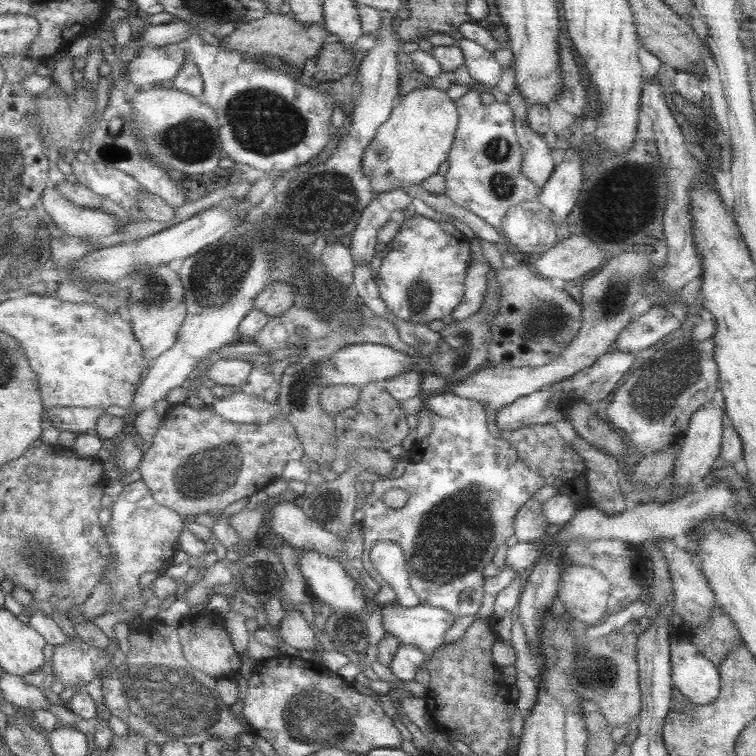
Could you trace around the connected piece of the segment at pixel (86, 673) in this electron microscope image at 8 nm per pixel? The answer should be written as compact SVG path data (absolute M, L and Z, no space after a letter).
M73 640L51 650L51 662L55 666L57 680L65 686L79 686L79 692L85 684L97 678L97 674L111 664L113 658L107 658L105 650L93 648L83 640Z

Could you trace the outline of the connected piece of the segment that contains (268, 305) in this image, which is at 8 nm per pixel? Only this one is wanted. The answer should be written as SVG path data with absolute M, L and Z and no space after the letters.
M273 282L259 298L255 300L255 310L263 310L271 318L277 318L285 314L289 308L297 304L297 294L291 284L283 282Z

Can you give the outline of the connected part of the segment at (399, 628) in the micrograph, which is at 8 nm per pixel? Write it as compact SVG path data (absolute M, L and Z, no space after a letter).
M391 604L383 608L385 630L395 638L399 638L401 646L415 644L429 658L443 646L445 634L455 618L457 616L453 616L443 608L425 604L419 604L415 608Z

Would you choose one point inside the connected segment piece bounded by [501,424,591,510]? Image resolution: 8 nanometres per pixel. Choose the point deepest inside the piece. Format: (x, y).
(540, 447)

